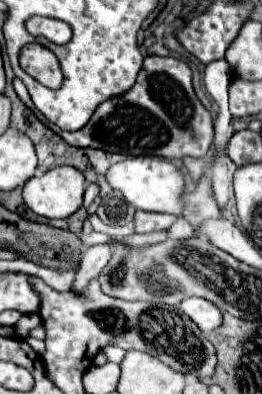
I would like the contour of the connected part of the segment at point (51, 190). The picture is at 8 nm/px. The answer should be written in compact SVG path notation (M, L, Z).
M73 166L37 174L23 186L25 204L45 218L69 218L83 204L85 176Z

